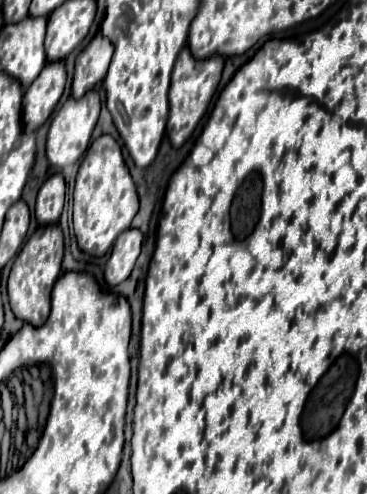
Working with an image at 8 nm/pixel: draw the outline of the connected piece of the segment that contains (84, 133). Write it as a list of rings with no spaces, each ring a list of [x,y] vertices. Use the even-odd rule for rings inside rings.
[[[89,91],[83,99],[69,97],[65,101],[65,105],[55,113],[51,127],[49,127],[49,135],[47,135],[47,159],[49,159],[49,163],[57,169],[77,163],[89,147],[91,133],[95,129],[97,119],[99,119],[99,95],[97,95],[97,91]]]

